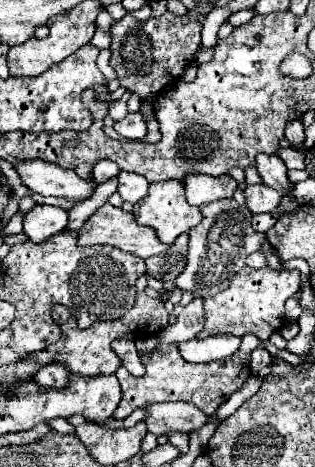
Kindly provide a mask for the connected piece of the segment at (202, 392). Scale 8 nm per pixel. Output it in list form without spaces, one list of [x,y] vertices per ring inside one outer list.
[[[246,334],[242,338],[240,350],[234,352],[230,358],[206,362],[206,364],[190,364],[190,362],[182,360],[182,356],[174,344],[166,344],[142,358],[142,362],[146,366],[146,374],[142,378],[134,378],[132,374],[126,372],[126,368],[120,366],[116,377],[122,386],[122,400],[120,400],[118,408],[114,410],[114,418],[126,418],[136,408],[144,408],[146,404],[154,404],[154,402],[170,402],[170,400],[172,402],[178,402],[178,400],[192,402],[204,414],[208,414],[208,416],[214,414],[216,408],[232,392],[240,390],[242,384],[246,382],[246,378],[250,376],[250,354],[258,344],[260,344],[260,340],[256,336]]]

